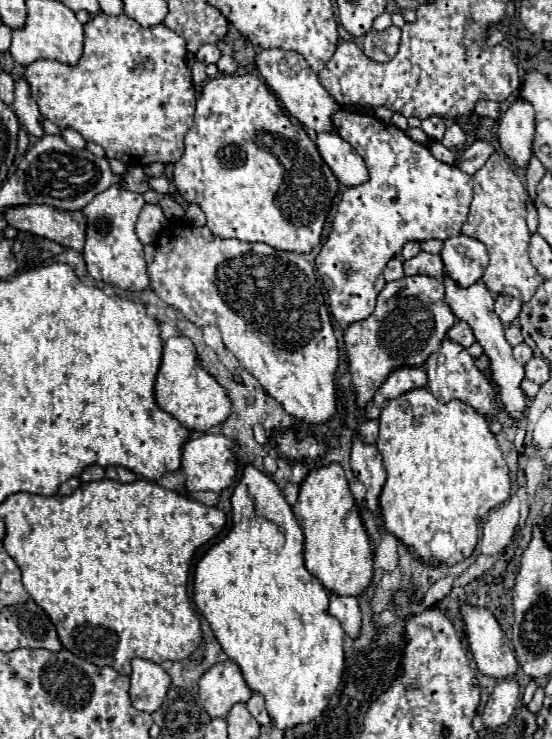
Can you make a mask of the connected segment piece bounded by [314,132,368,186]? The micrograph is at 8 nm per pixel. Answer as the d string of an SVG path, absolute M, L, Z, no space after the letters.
M334 132L316 134L314 144L320 156L324 158L324 162L330 166L334 176L344 186L356 186L368 180L368 170L366 170L362 156L348 142L344 142L338 134Z

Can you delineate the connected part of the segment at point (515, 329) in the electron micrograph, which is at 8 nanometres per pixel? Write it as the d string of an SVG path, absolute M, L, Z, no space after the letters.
M518 324L506 326L506 340L508 340L510 346L522 344L522 332L520 332L520 326L518 326Z

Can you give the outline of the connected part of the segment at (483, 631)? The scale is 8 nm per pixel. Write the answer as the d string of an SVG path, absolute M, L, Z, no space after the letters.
M462 604L460 614L462 614L462 620L466 624L466 636L468 636L470 652L474 656L474 662L476 662L478 670L482 674L498 678L498 680L504 678L504 676L514 676L516 668L518 668L518 662L514 658L514 646L504 636L504 630L500 628L494 614L488 608L480 608L480 606L474 606L474 604Z

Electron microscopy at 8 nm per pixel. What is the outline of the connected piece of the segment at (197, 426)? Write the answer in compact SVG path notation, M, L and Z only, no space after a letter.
M174 336L166 340L162 366L154 390L158 406L172 414L180 424L184 424L192 432L208 432L212 426L222 424L232 412L232 402L228 398L226 388L222 388L218 380L202 368L202 364L198 362L196 348L186 336Z

